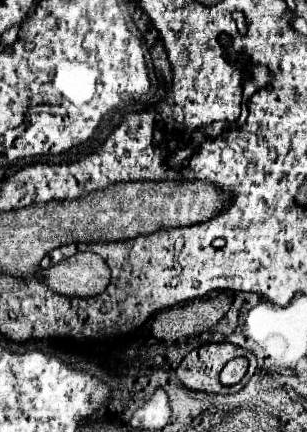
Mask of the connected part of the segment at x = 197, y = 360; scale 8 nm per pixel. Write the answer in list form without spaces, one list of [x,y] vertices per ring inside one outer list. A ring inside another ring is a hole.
[[[214,343],[214,345],[204,345],[204,347],[190,351],[180,361],[176,375],[182,381],[182,385],[192,391],[204,391],[204,393],[212,393],[212,395],[230,395],[230,393],[240,391],[250,381],[254,371],[256,371],[254,353],[250,353],[238,345],[232,345],[232,343]],[[234,357],[248,359],[248,373],[242,379],[242,383],[238,383],[234,387],[224,387],[224,385],[220,385],[218,375],[222,371],[222,367]]]

